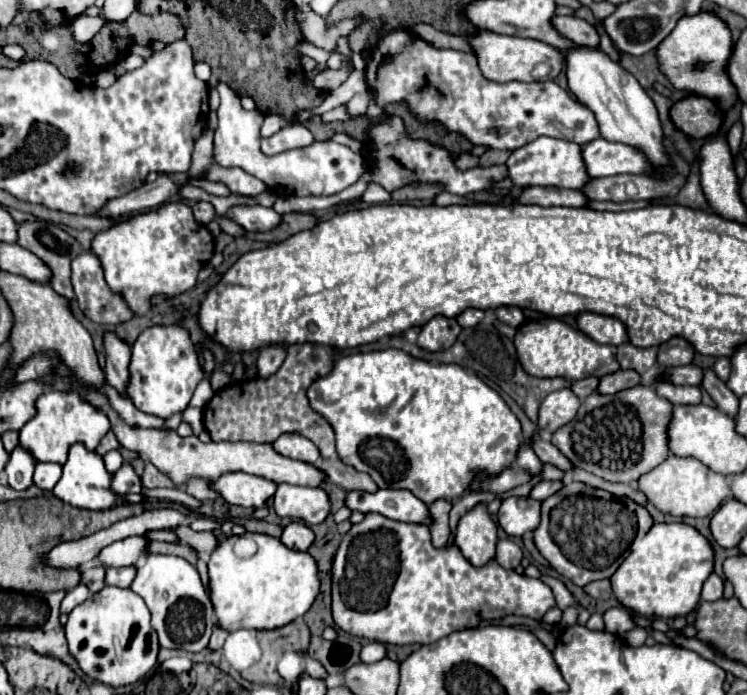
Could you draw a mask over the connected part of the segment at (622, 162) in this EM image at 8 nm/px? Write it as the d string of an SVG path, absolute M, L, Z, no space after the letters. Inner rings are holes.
M596 138L582 146L582 160L588 176L592 178L654 172L642 152L620 142L608 142L604 138Z

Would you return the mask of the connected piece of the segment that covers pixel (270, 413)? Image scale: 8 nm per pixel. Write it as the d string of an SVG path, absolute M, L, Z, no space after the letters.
M294 344L288 346L286 360L280 370L268 380L254 378L240 380L232 386L222 388L214 394L214 398L204 408L204 428L214 442L230 440L230 442L274 442L282 432L302 434L312 440L320 450L322 458L336 456L336 438L332 426L318 412L310 408L310 400L306 396L308 388L314 380L320 380L332 372L334 364L326 346L318 344Z

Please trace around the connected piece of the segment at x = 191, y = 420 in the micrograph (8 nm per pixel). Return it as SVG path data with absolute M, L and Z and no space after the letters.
M188 406L188 408L182 412L182 420L192 426L192 430L194 430L196 436L202 432L202 410L200 410L200 408Z

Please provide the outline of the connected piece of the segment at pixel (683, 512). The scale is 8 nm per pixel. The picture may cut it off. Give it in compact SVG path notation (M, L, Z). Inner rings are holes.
M668 454L668 458L662 464L642 474L638 480L638 488L648 496L648 500L660 512L672 514L678 518L680 516L692 516L692 518L712 516L730 494L730 488L724 476L720 476L718 472L712 472L708 466L704 466L696 458L678 458L674 454Z

